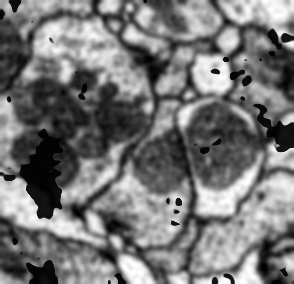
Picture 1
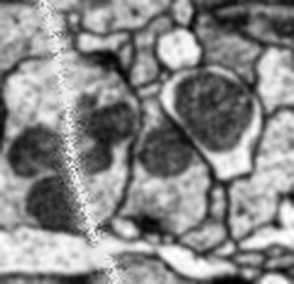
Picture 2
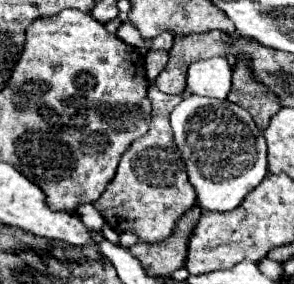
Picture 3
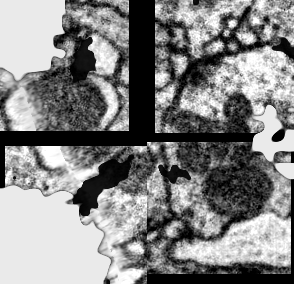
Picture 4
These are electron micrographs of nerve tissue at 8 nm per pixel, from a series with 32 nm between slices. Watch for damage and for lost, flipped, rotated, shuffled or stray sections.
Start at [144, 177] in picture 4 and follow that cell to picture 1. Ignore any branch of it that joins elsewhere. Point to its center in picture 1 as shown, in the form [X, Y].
[148, 206]

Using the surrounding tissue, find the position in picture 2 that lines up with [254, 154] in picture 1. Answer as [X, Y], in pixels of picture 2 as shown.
[248, 105]

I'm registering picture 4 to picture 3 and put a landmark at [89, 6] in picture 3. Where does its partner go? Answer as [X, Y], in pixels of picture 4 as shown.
[261, 36]

